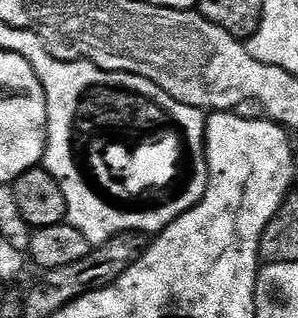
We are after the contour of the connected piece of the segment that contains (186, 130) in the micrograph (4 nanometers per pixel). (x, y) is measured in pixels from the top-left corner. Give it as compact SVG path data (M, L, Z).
M46 56L30 58L31 65L43 84L45 99L47 100L47 146L43 152L42 168L53 175L61 183L61 191L65 194L67 204L66 224L77 227L85 239L89 239L92 247L104 245L118 233L145 233L158 235L163 232L166 225L172 225L185 211L189 211L200 201L207 190L207 150L203 140L205 128L204 110L194 109L161 91L157 83L132 73L110 73L97 67L92 61L57 61Z

